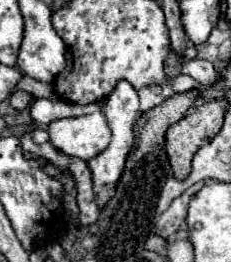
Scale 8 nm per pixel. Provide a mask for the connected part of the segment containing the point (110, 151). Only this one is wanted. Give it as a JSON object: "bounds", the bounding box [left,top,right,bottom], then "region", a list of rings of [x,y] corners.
{"bounds":[87,81,141,185],"region":[[[119,81],[117,87],[113,89],[113,93],[109,95],[109,101],[107,101],[103,113],[107,117],[107,123],[109,123],[109,129],[111,129],[113,137],[111,137],[109,147],[103,153],[99,153],[97,157],[93,157],[93,159],[87,161],[87,167],[91,171],[93,185],[119,185],[119,177],[123,175],[123,165],[125,165],[127,155],[129,155],[129,151],[133,147],[133,141],[135,141],[133,125],[135,125],[135,121],[141,115],[137,91],[127,81]]]}

